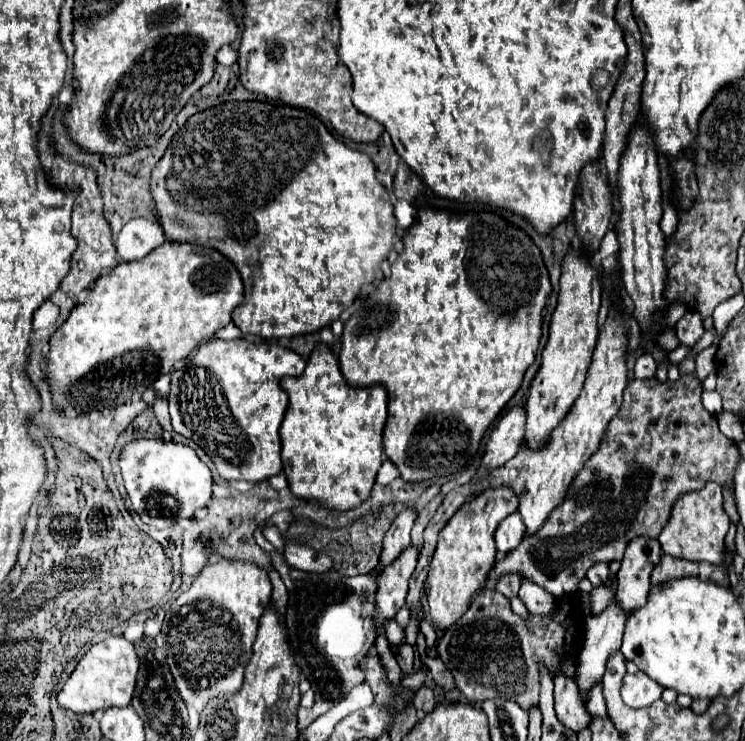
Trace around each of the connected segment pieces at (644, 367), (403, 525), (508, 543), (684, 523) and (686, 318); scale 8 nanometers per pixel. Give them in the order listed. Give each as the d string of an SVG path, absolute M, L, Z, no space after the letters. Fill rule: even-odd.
M649 353L641 355L637 359L637 363L635 363L635 377L639 377L639 379L651 379L651 377L655 377L655 373L657 373L657 365L655 365L653 357Z
M405 507L397 519L393 521L391 529L387 531L385 539L383 539L383 551L381 551L381 559L375 567L375 575L381 575L381 571L391 565L391 561L395 561L397 553L403 551L411 539L409 539L409 533L411 533L411 527L413 527L413 521L415 521L415 511L411 507Z
M519 513L509 515L509 517L497 527L497 531L495 531L497 551L499 551L501 555L511 553L511 551L519 545L519 541L523 541L523 537L525 537L525 525L523 525Z
M707 483L701 491L685 493L677 499L669 523L659 535L663 553L689 561L707 561L711 565L725 563L725 535L729 531L729 517L723 509L723 495L717 483Z
M687 311L687 313L677 321L675 333L677 333L679 345L683 345L683 347L693 347L693 345L701 339L701 335L705 333L699 313Z

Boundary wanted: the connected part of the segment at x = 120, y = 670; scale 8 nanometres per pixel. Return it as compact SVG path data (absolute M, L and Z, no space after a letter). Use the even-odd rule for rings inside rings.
M109 637L93 645L83 655L75 671L69 675L69 679L57 693L57 701L61 707L71 709L75 713L93 713L97 709L127 707L135 691L137 673L139 673L139 657L135 653L135 647L125 637Z

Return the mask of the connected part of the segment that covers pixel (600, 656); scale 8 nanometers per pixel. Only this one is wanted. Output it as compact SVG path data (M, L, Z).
M611 603L599 615L585 617L585 621L583 621L583 641L581 641L581 647L579 647L579 657L577 657L577 667L575 667L575 681L577 681L583 705L587 705L587 701L589 701L589 691L597 683L601 683L603 673L607 669L607 661L611 659L611 653L619 651L621 637L623 637L623 627L625 627L625 617L615 603Z

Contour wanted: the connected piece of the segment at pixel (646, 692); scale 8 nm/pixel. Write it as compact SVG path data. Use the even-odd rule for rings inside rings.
M627 673L623 679L621 697L625 705L633 709L641 709L655 703L661 697L661 691L663 687L657 685L653 679L649 679L645 673L635 673L635 675Z

